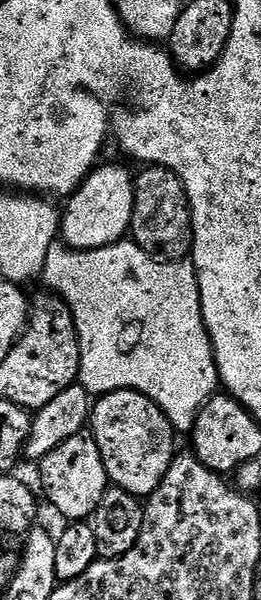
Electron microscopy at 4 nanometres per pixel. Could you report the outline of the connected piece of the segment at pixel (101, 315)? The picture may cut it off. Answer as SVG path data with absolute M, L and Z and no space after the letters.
M126 238L117 241L116 244L108 244L102 248L70 248L64 242L58 242L47 250L47 262L41 271L44 287L52 290L56 295L64 300L65 305L71 310L75 318L77 327L77 337L81 347L81 374L79 382L91 394L104 394L107 392L118 392L119 390L135 390L141 392L147 398L151 398L165 412L169 424L174 433L192 433L195 422L203 410L203 406L208 402L219 388L219 377L217 375L217 363L213 357L213 344L209 341L209 331L203 318L201 309L201 295L199 294L199 282L197 281L197 271L189 262L162 262L149 256L138 244L134 244L132 239Z

